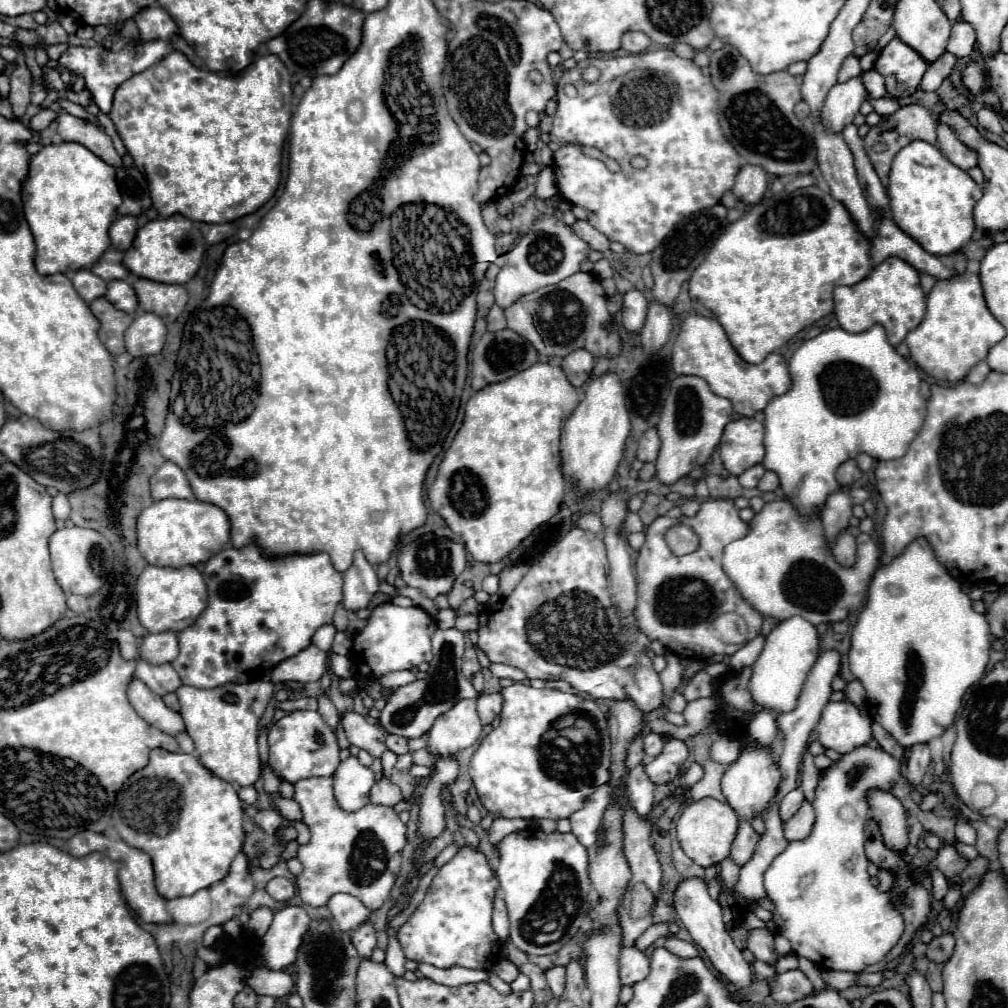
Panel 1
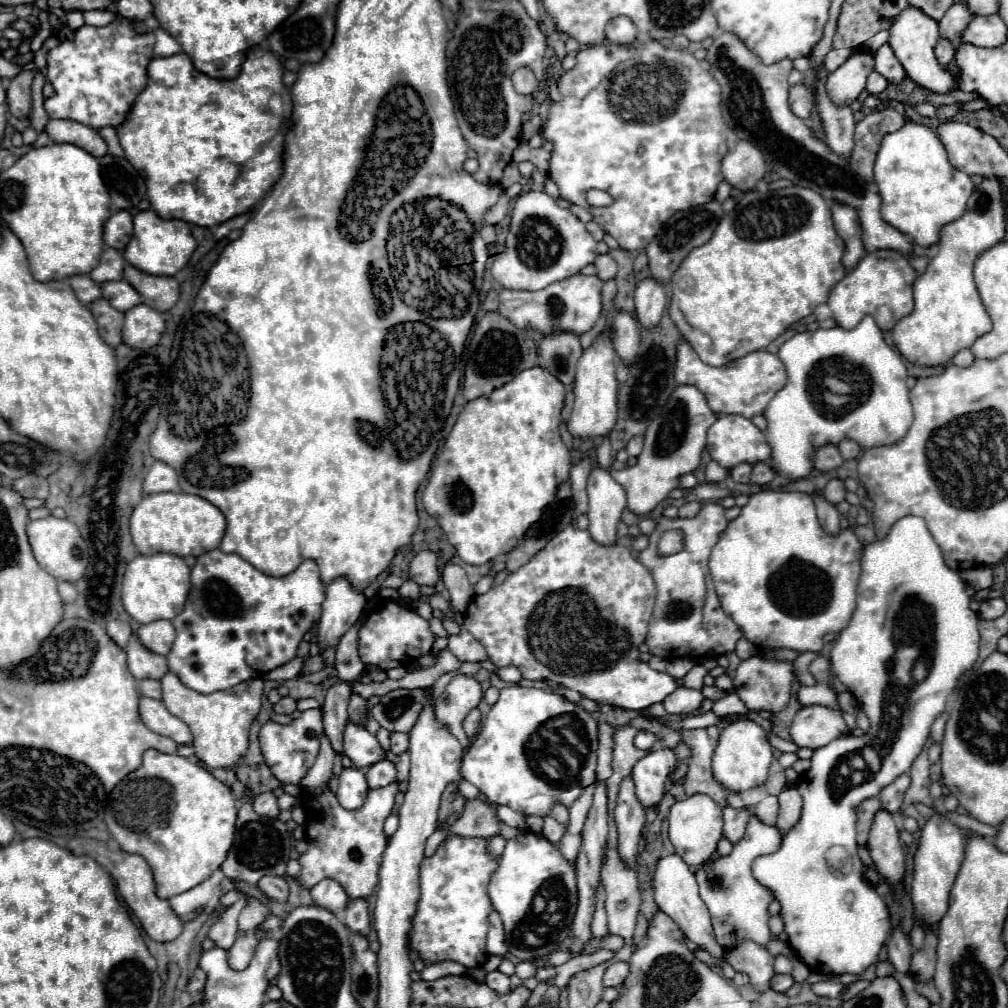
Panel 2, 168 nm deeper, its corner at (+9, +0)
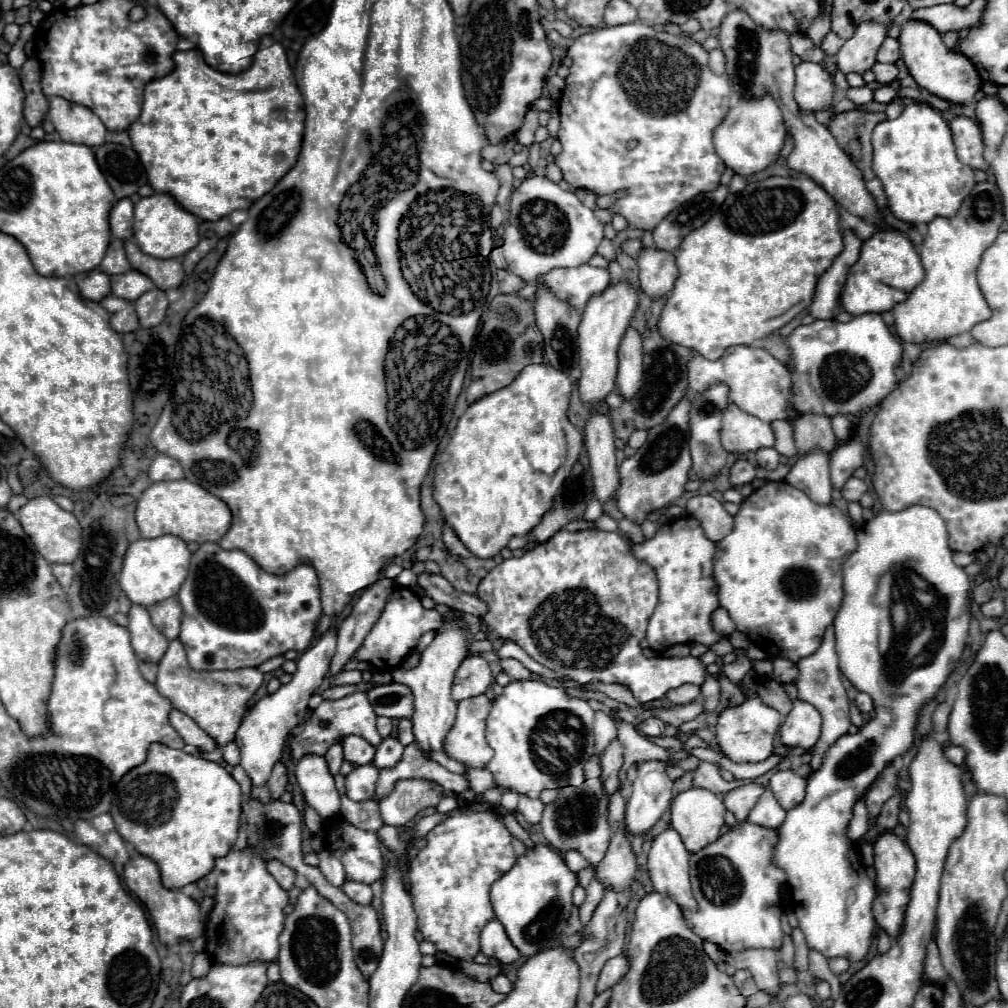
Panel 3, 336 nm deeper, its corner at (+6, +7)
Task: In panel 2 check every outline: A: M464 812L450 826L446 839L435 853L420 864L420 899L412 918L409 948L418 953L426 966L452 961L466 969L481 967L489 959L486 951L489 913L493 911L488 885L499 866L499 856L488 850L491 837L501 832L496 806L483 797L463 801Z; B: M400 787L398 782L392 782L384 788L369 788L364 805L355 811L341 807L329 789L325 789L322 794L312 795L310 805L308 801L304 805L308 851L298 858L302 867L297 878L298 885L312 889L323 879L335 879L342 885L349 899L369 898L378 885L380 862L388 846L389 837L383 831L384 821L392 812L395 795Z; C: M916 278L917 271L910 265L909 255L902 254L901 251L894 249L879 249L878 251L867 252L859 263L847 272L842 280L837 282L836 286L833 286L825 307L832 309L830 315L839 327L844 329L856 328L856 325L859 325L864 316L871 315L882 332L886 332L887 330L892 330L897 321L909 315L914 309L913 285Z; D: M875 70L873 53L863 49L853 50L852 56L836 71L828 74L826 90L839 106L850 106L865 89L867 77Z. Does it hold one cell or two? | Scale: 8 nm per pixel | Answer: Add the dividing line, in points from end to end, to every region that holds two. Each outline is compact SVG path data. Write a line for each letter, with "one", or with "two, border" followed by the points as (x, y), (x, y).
A: two, border (448, 835), (457, 833), (468, 837), (482, 836), (489, 839)
B: one
C: one
D: one

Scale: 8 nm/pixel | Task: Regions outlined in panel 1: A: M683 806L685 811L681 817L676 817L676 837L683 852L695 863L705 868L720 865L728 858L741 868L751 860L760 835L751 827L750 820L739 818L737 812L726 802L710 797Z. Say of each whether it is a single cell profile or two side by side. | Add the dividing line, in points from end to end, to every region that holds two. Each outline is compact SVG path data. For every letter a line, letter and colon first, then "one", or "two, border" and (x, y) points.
A: two, border (741, 819), (728, 852), (728, 857)

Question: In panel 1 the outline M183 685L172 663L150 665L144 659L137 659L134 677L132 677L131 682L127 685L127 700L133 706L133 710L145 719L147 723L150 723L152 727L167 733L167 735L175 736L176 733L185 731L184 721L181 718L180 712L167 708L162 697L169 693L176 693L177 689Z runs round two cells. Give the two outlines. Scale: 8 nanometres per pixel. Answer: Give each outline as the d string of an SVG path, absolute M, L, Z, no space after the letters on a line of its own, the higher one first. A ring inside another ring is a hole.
M137 659L134 676L141 679L153 693L160 695L161 698L169 693L176 693L177 689L184 685L172 663L150 665L144 659Z
M132 677L127 685L126 695L133 710L152 727L172 736L185 731L180 712L167 708L163 698L153 693L138 677Z

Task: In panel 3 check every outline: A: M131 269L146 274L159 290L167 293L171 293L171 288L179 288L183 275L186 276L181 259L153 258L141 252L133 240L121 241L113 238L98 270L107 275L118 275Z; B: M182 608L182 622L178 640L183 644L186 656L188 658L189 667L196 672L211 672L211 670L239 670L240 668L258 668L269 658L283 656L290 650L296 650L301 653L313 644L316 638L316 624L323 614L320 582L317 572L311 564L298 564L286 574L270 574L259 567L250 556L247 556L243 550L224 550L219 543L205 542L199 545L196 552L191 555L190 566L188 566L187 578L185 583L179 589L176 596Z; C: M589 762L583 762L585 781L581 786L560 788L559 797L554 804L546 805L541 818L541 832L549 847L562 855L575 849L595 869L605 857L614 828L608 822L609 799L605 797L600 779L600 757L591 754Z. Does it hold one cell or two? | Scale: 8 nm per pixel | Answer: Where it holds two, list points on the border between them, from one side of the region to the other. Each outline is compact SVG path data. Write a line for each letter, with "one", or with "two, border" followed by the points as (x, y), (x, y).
A: two, border (124, 241), (124, 251), (132, 268)
B: one
C: one

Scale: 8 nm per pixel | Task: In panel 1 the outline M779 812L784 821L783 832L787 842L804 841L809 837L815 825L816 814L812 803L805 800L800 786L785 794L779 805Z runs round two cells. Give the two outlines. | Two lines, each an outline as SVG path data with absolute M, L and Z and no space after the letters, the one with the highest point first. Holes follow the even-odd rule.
M800 786L788 794L785 794L785 798L781 800L781 804L779 805L782 821L789 821L789 818L793 817L793 814L797 814L797 810L800 809L802 802L805 801L805 796Z
M807 800L802 802L797 814L793 814L793 817L790 817L789 821L783 824L784 837L787 842L804 841L813 831L815 820L816 814L812 803L807 802Z

